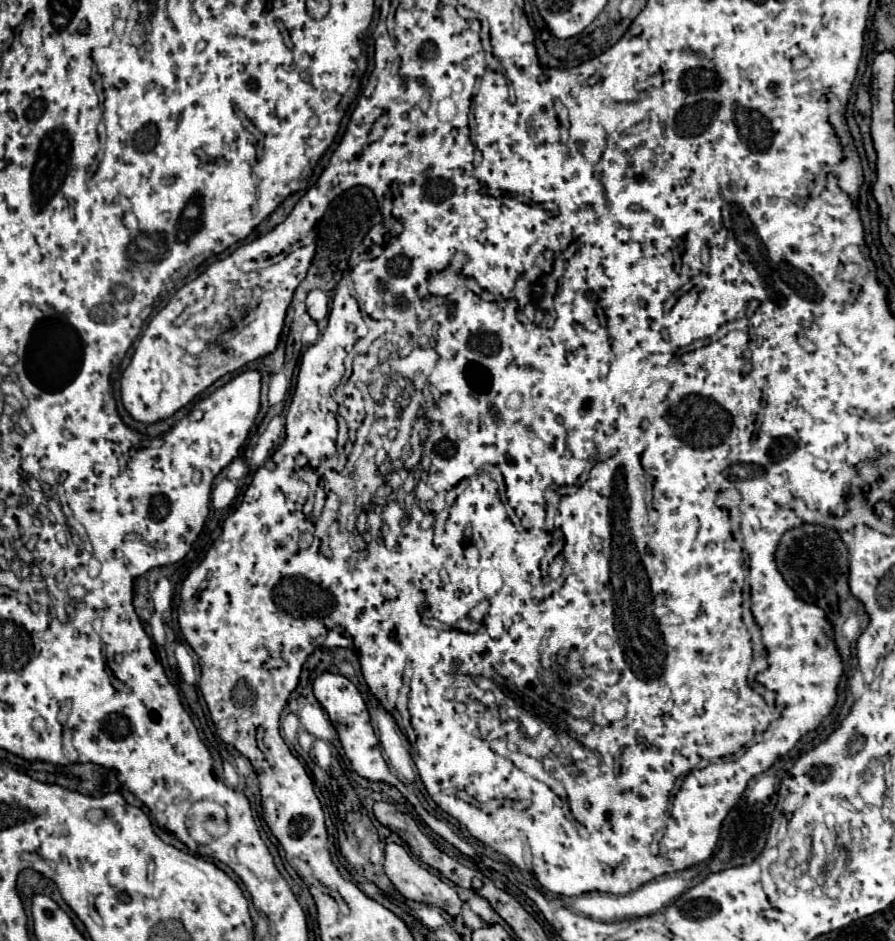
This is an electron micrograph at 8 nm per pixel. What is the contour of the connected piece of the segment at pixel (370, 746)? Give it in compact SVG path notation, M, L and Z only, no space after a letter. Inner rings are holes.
M321 673L319 677L313 681L312 689L313 693L315 693L315 699L317 699L317 701L321 703L321 707L329 713L331 723L333 723L333 725L343 725L343 727L335 727L335 729L337 729L339 741L341 741L341 745L343 745L343 751L345 751L347 759L351 761L351 767L353 767L361 777L365 777L365 779L369 779L369 781L385 781L385 783L397 787L397 789L403 793L403 797L415 807L415 811L423 817L423 821L425 821L437 835L441 835L447 843L455 845L463 855L473 857L473 847L471 847L471 845L463 845L463 839L457 837L457 834L454 833L445 820L429 815L429 813L423 809L423 805L419 803L419 799L415 797L415 793L411 793L411 791L389 771L389 767L387 767L387 763L385 763L385 759L383 759L383 755L381 755L381 747L379 747L379 743L377 743L377 737L375 737L373 727L371 727L371 719L369 713L367 713L367 705L365 705L365 701L363 701L359 689L357 689L347 677L335 673Z

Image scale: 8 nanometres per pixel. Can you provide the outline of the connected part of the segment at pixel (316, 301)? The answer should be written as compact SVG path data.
M313 289L307 299L305 299L305 305L307 305L307 313L315 319L315 321L321 321L327 317L327 311L329 311L329 299L323 291L319 289Z

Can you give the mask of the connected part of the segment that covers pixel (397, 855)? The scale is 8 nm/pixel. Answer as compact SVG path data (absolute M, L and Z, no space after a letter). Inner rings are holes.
M389 843L385 847L385 873L391 879L393 887L411 901L419 901L419 903L427 903L433 907L439 907L443 911L447 911L449 915L459 915L461 913L461 899L457 897L457 891L453 887L449 887L447 883L443 883L437 875L429 873L425 867L421 867L401 845Z

